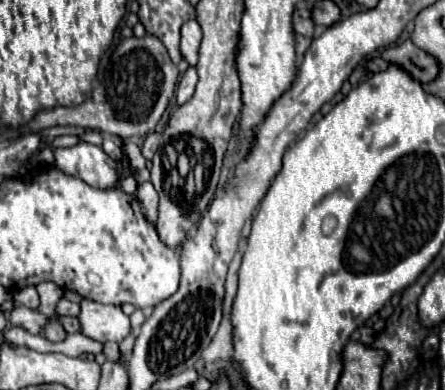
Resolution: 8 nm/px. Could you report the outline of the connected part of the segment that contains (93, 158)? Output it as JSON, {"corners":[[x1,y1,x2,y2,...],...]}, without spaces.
{"corners":[[79,142,71,148,57,148,55,166,65,174,85,180,93,188,117,186,129,194,137,190,137,182,133,176,119,178,117,162,109,158,99,146,93,146,87,142]]}

